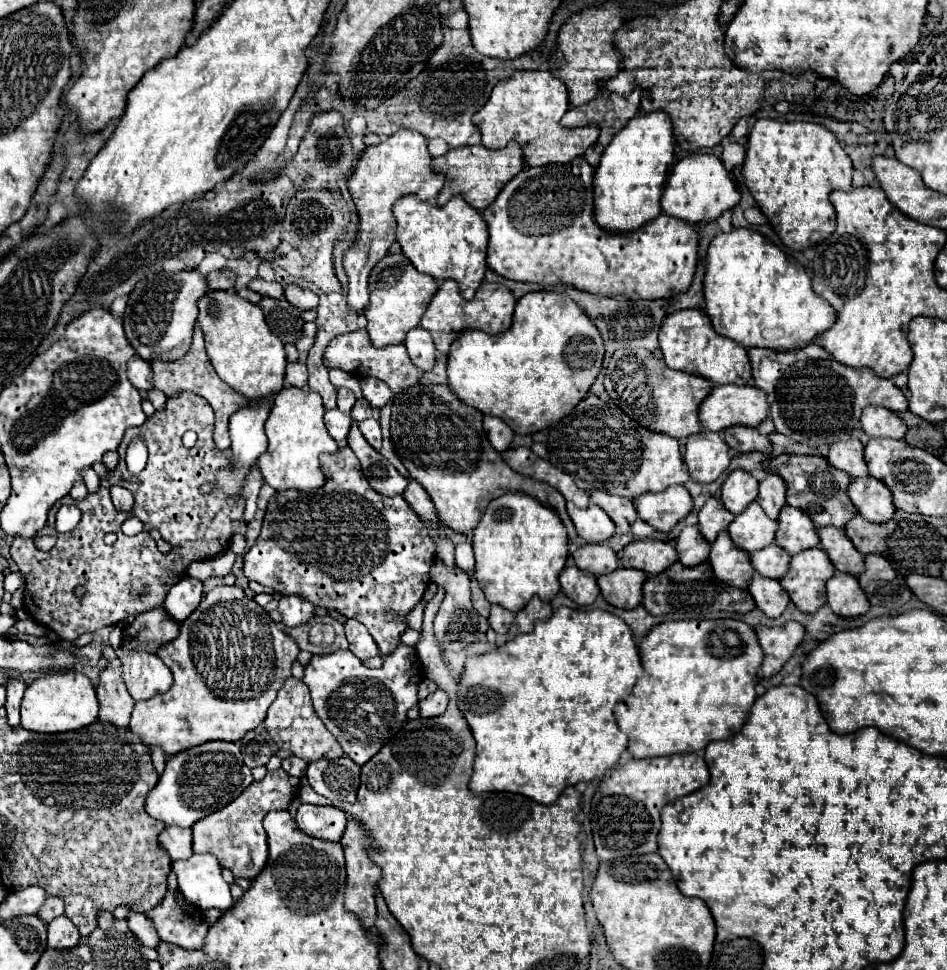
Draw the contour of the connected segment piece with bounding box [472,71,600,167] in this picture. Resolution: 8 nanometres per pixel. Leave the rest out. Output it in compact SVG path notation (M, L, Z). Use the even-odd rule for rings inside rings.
M516 71L506 81L500 81L488 103L472 117L472 121L482 131L482 145L488 149L506 147L508 141L520 143L524 149L524 161L530 167L548 163L568 163L586 153L586 149L598 139L598 125L584 127L562 127L560 119L568 111L568 91L566 85L552 77L550 71Z

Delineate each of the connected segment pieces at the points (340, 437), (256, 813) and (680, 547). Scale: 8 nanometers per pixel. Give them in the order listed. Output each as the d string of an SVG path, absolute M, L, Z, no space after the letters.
M332 409L332 411L326 411L324 415L324 421L326 421L326 429L328 433L336 439L336 441L344 441L348 431L350 431L350 425L352 425L352 417L338 411L338 409Z
M282 767L276 771L268 771L262 781L252 781L252 785L228 803L224 809L200 819L194 827L194 853L210 853L218 859L218 863L234 873L236 879L256 879L268 861L268 843L266 831L262 827L262 819L272 809L288 809L292 799L296 797L300 787L300 779L288 775Z
M684 527L676 537L676 551L682 565L694 567L708 559L710 545L706 543L706 539L700 535L696 527Z

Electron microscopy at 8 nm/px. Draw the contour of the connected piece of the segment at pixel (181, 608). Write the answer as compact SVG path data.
M184 577L180 579L166 595L164 609L172 619L184 621L198 605L202 599L202 581L196 577Z

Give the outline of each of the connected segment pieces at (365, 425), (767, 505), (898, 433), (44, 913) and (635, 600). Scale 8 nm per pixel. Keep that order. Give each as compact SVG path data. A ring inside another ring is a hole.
M366 419L366 421L360 421L358 423L362 435L366 437L366 441L374 447L374 449L380 449L382 447L382 433L380 433L380 425L376 419Z
M768 473L764 481L760 481L760 493L756 497L756 503L764 509L764 513L770 519L778 519L780 509L786 505L786 485L782 477Z
M868 407L860 417L860 425L866 435L870 437L892 437L902 439L906 433L906 423L894 413L884 407Z
M48 897L46 903L44 903L44 907L40 909L40 915L38 917L44 923L50 923L54 917L58 917L62 913L64 913L64 901L60 897Z
M616 569L598 577L598 587L606 603L622 609L634 609L642 603L642 583L646 573L638 569Z

